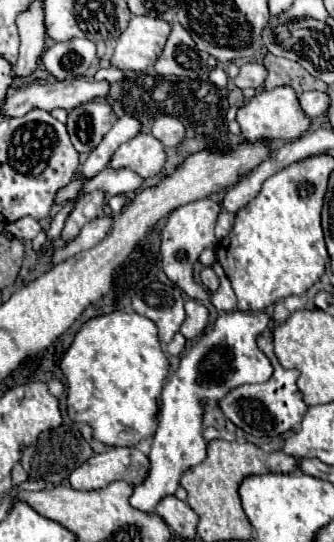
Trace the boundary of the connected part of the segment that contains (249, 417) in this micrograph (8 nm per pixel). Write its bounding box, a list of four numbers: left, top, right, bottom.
[221,336,307,438]

